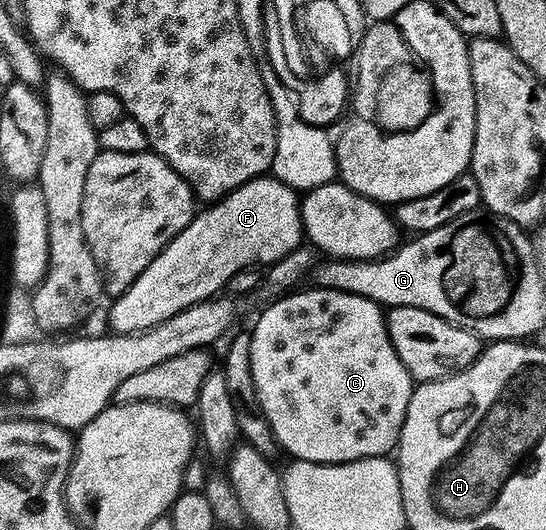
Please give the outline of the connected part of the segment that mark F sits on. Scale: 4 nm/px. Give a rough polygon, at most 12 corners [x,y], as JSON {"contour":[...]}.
{"contour":[[265,174],[197,211],[111,301],[116,334],[211,300],[302,244]]}

